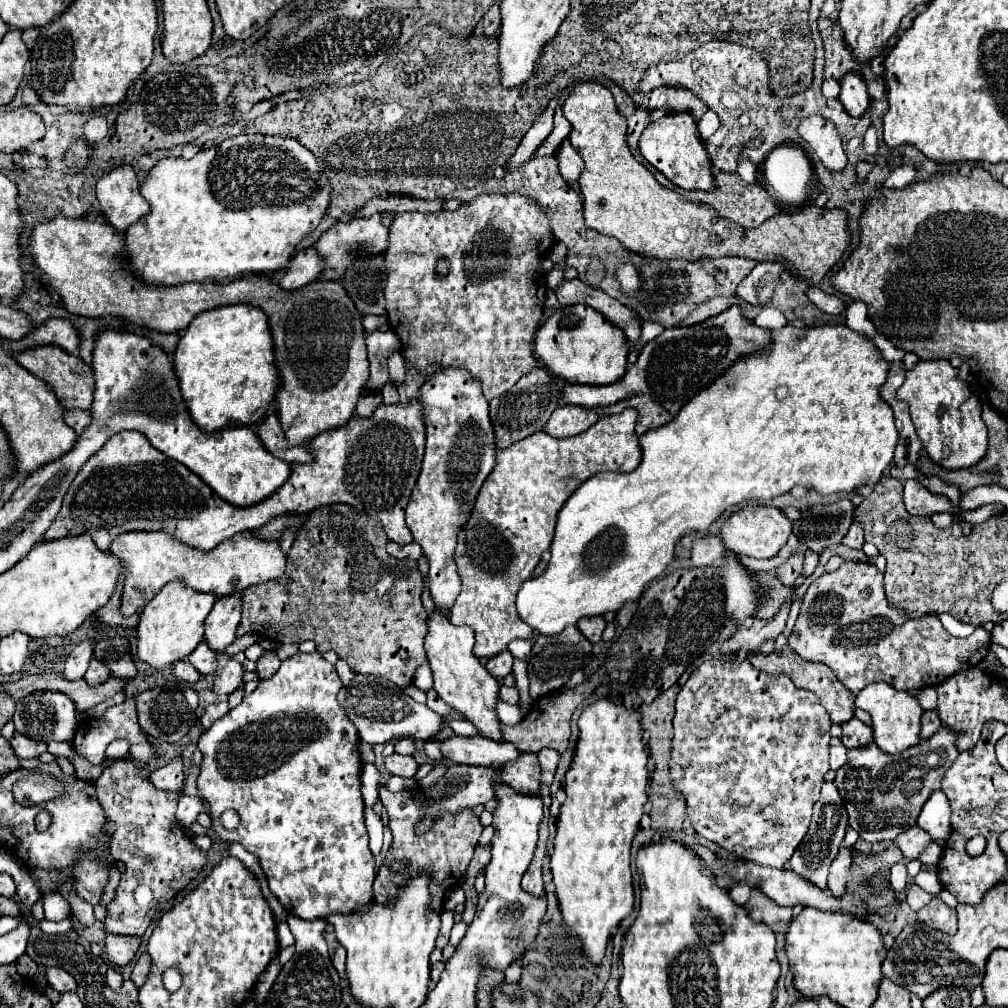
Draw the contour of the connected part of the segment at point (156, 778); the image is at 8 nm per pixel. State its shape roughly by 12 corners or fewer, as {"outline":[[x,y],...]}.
{"outline":[[182,757],[150,775],[158,789],[184,789]]}

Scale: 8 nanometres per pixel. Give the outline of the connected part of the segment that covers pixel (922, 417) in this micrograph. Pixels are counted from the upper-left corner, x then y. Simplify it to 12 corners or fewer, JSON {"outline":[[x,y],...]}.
{"outline":[[946,359],[906,371],[910,405],[930,459],[946,469],[988,449],[982,405]]}

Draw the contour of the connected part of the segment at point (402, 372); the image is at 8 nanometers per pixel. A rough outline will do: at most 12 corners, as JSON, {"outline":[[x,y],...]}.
{"outline":[[400,351],[388,357],[390,381],[404,383],[406,367]]}

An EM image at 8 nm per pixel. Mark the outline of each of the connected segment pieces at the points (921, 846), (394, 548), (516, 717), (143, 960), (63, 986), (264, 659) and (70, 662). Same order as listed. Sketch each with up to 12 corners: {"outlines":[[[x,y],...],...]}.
{"outlines":[[[920,827],[896,837],[902,855],[912,861],[932,843]],[[388,541],[390,555],[396,559],[418,559],[422,549],[416,541],[398,545]],[[498,701],[500,723],[516,725],[522,721],[518,705]],[[144,953],[132,969],[132,981],[140,989],[150,973],[152,959]],[[48,967],[48,985],[56,991],[76,991],[76,981],[60,967]],[[274,651],[258,659],[260,679],[268,679],[280,667],[278,655]],[[78,643],[64,665],[68,679],[82,679],[92,655],[92,643]]]}

